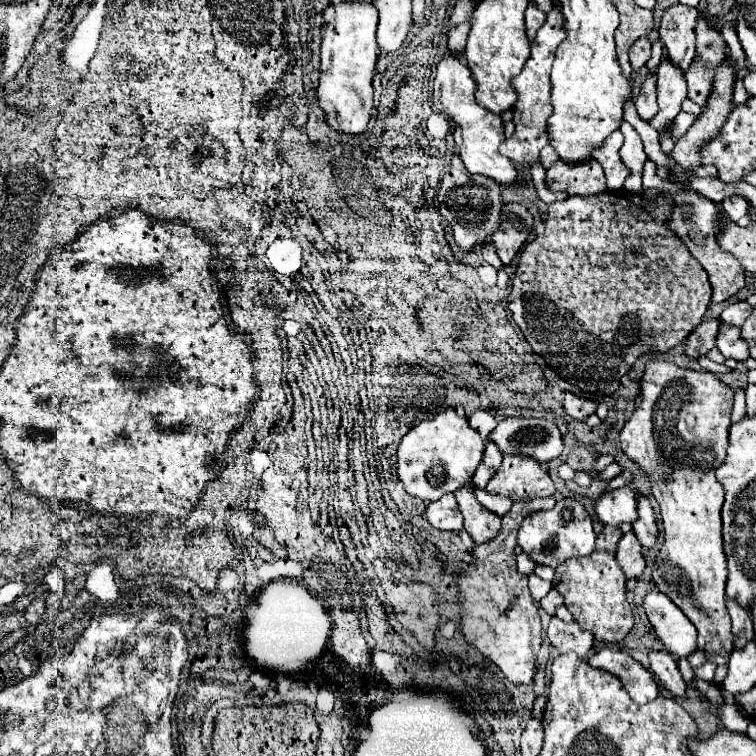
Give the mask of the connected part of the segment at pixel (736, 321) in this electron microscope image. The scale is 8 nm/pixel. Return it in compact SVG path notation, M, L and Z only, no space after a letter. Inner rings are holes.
M738 300L738 302L732 302L732 304L728 304L728 306L724 308L722 320L724 320L726 324L740 326L740 324L748 318L750 312L752 312L752 306L750 306L746 300Z

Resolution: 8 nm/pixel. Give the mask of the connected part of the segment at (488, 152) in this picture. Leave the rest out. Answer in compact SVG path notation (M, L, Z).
M446 56L444 60L440 60L440 64L436 66L436 78L434 78L434 94L432 94L432 102L434 108L444 112L448 118L452 118L454 124L454 140L458 146L458 154L466 166L466 170L470 174L482 174L488 176L492 180L496 180L498 184L512 184L518 178L518 170L512 164L512 160L504 158L498 152L498 146L504 140L504 128L502 128L502 120L498 114L488 112L486 108L482 108L476 98L476 84L472 78L472 72L466 66L464 58L458 56Z

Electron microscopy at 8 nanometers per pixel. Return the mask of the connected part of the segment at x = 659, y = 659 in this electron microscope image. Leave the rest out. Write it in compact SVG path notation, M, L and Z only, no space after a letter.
M650 650L650 668L656 674L656 678L674 694L674 696L684 696L686 684L682 680L682 674L678 670L676 660L666 652L666 650Z

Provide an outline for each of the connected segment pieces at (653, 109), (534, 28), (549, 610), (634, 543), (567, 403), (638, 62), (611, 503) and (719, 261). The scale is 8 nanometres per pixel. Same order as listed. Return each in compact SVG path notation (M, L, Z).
M648 72L640 94L636 98L636 110L640 112L642 120L650 120L656 112L658 112L658 104L656 104L656 76L652 72Z
M530 2L528 10L526 10L526 34L528 34L530 40L536 38L536 32L538 32L540 26L544 24L544 18L546 18L546 14L540 12L540 10Z
M550 590L550 594L540 600L540 606L546 610L546 614L554 616L554 614L556 614L556 608L558 608L558 606L564 606L564 598L560 596L560 592Z
M628 530L620 544L618 544L618 552L616 552L616 558L618 558L618 564L622 566L624 574L628 578L638 578L644 570L644 556L642 556L642 546L640 542L636 540L636 534L632 530Z
M566 392L564 394L564 410L576 418L576 420L584 420L586 416L594 414L598 408L598 402L596 400L584 400L572 392Z
M642 36L630 48L630 62L632 62L632 68L638 70L638 68L646 66L648 60L650 60L650 40L646 36Z
M624 486L618 490L608 490L606 494L602 494L596 502L594 514L600 518L602 524L610 524L610 526L620 526L624 522L636 522L636 498L638 492Z
M684 186L688 192L684 194L674 194L676 206L672 208L672 216L668 218L668 228L672 228L680 238L688 238L688 250L692 256L696 256L696 260L704 266L704 270L710 276L710 284L712 284L712 304L724 302L730 296L734 296L738 290L744 288L744 268L740 266L740 262L728 254L722 252L716 244L716 236L714 230L720 224L720 218L716 214L716 206L712 200L692 192L688 186Z

